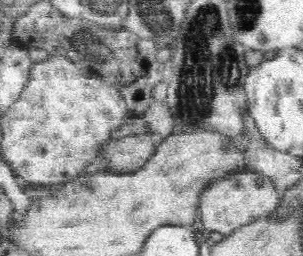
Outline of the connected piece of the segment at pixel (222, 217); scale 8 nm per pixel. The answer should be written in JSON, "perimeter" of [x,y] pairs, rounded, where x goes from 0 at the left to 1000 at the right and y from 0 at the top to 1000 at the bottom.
{"perimeter":[[[809,664],[723,703],[667,754],[657,805],[667,836],[663,867],[686,906],[723,906],[746,926],[769,914],[769,902],[835,875],[838,859],[908,820],[927,785],[924,770],[891,691]]]}

